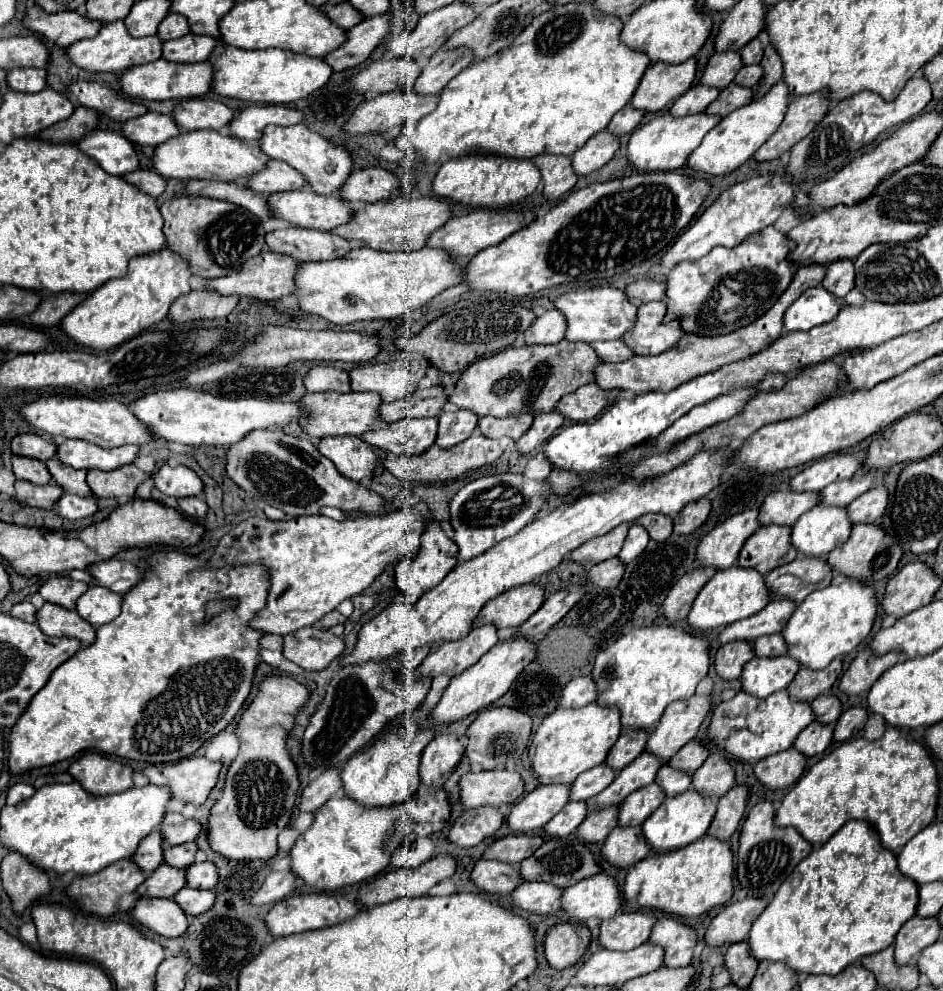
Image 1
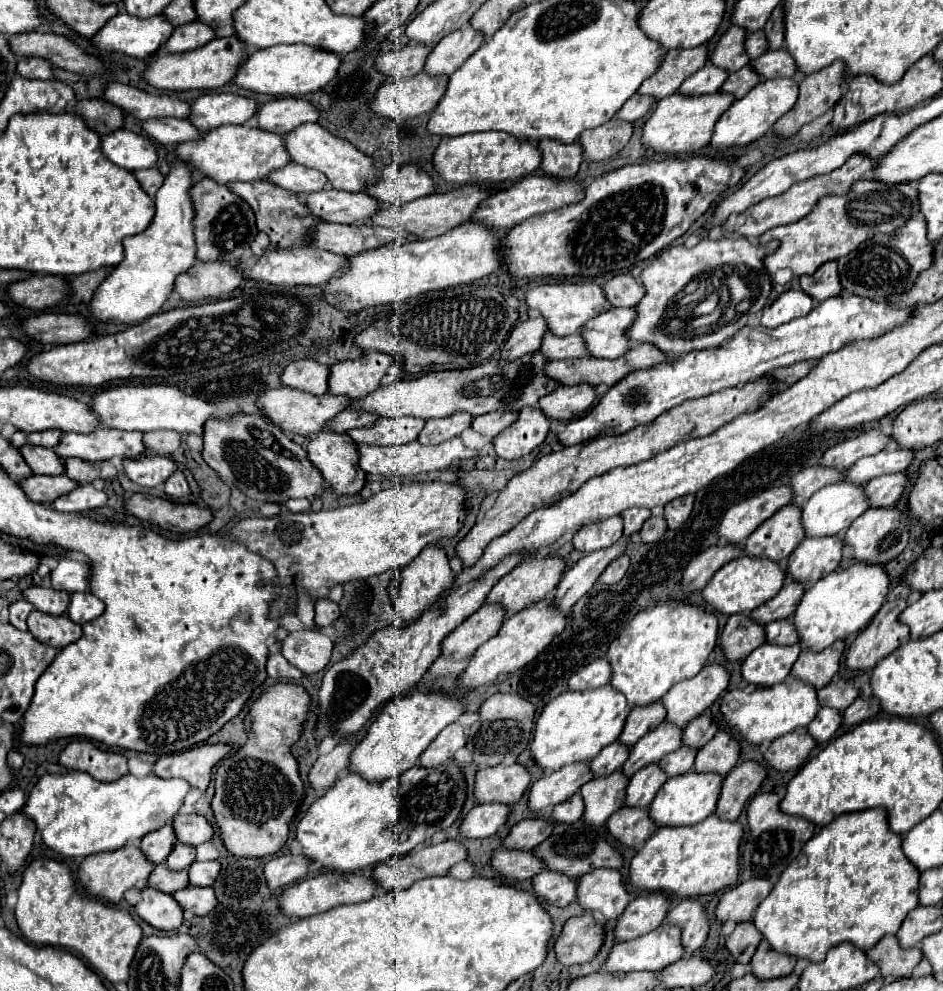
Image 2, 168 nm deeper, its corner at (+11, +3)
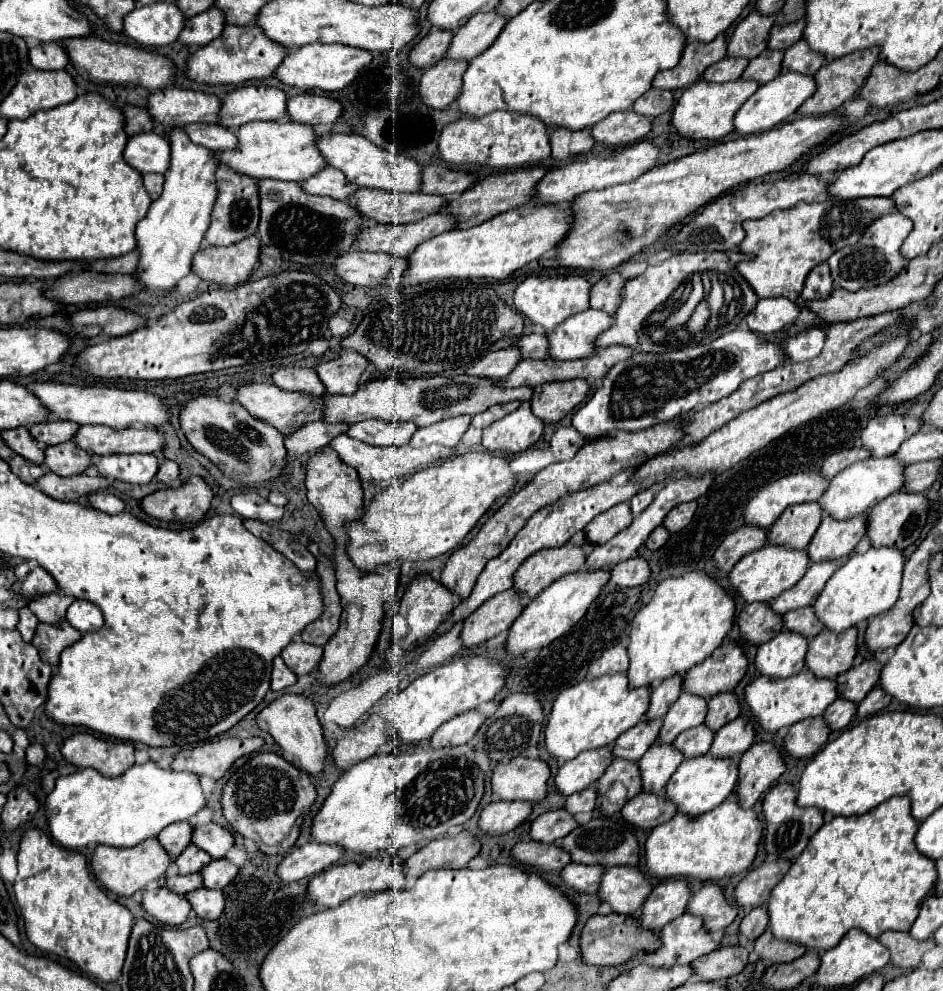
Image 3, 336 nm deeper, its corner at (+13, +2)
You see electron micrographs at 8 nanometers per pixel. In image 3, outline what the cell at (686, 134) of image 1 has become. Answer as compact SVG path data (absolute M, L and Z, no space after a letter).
M734 80L724 84L714 82L694 82L684 90L680 100L676 102L676 108L672 110L670 124L676 130L676 134L690 138L690 140L720 140L728 132L732 132L732 118L736 110L756 92L758 84L748 80Z

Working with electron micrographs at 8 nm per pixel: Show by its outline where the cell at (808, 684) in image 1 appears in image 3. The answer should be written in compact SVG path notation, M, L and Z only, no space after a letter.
M848 628L840 634L820 632L806 652L806 668L814 672L816 678L834 680L838 674L852 666L856 656L856 628Z

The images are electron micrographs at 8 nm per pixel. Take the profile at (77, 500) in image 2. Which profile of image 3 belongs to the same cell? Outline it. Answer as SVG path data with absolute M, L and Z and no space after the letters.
M96 492L88 496L88 504L100 512L106 514L120 514L124 510L124 502L120 498L116 498L110 492Z

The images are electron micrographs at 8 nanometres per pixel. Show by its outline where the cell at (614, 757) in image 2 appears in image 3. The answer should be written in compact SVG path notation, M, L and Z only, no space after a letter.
M652 720L652 722L640 722L630 730L626 730L622 736L618 736L618 740L612 746L614 758L638 762L644 756L644 752L654 744L660 726L662 720Z

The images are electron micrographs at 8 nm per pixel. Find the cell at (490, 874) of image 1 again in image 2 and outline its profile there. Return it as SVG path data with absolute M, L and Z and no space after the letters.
M498 849L492 857L492 867L506 879L520 881L532 879L540 871L546 871L546 863L540 861L532 851L518 851L518 849Z

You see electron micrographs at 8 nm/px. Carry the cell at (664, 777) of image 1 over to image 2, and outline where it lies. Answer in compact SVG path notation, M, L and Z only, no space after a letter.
M682 745L680 749L664 755L660 759L660 767L666 771L668 777L676 777L676 775L684 775L692 769L694 765L694 759L696 759L696 753L698 749L696 747L688 747L688 745Z

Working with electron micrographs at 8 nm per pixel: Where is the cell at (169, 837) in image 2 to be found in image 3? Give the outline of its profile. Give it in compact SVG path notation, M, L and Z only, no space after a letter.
M188 822L170 824L168 828L164 828L164 832L160 832L158 842L162 844L162 848L166 848L166 852L172 858L176 858L190 844L190 834L192 834L192 826Z

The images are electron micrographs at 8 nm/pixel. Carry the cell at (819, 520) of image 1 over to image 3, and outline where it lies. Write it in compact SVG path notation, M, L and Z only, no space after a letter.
M892 456L886 458L868 458L858 464L852 464L840 472L840 476L834 476L830 480L830 486L820 496L818 504L822 508L824 516L832 516L834 520L848 520L860 514L866 514L870 508L874 508L880 500L890 496L892 492L900 490L904 482L904 466L896 462Z

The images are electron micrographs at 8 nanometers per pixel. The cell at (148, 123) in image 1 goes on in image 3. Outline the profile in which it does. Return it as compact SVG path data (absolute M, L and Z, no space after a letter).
M188 124L184 132L194 144L210 150L228 150L236 146L236 136L218 124Z

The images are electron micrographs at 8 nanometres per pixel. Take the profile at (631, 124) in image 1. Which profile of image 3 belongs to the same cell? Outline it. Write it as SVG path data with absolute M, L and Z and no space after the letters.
M650 88L644 96L640 96L640 100L636 100L636 104L632 106L632 110L636 114L654 118L654 116L660 116L660 114L668 112L670 106L672 106L672 100L674 100L674 94L670 90Z

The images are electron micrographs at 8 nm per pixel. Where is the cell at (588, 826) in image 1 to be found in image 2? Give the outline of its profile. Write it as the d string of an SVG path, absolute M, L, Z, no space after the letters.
M618 769L612 775L592 779L590 783L586 783L580 789L586 803L586 809L584 809L586 823L596 827L604 825L614 811L624 807L628 781L630 779L622 773L622 769Z

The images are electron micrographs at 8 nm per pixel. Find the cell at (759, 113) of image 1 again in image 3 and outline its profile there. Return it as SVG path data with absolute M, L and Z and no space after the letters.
M782 72L768 84L762 84L744 102L744 106L740 106L740 110L734 116L734 132L742 134L742 136L750 136L750 134L758 134L758 132L774 128L776 124L788 120L800 108L800 104L814 94L814 90L816 90L814 76L804 76L804 74L796 74L796 72Z

